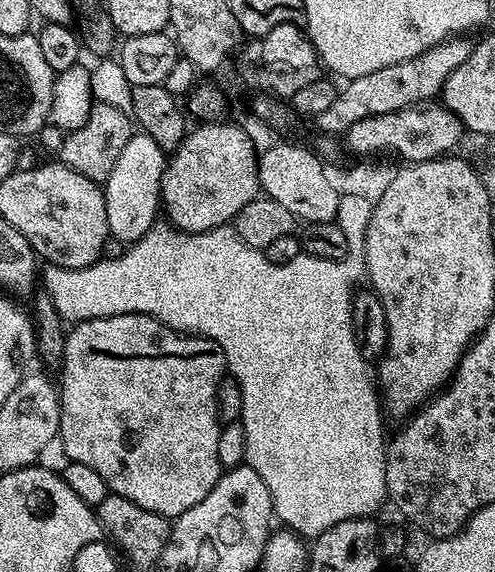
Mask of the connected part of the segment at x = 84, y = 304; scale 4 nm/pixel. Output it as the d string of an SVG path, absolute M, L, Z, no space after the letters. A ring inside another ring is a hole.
M166 221L156 222L155 226L145 233L136 243L126 248L123 256L116 260L102 258L99 262L89 265L85 269L65 269L64 267L44 266L41 271L41 287L48 291L56 306L57 313L62 320L74 325L85 319L104 319L114 315L148 315L159 323L171 327L174 331L185 335L198 335L204 339L211 339L223 351L223 361L230 378L237 381L241 389L241 422L245 429L245 460L246 466L257 469L261 481L265 481L265 489L269 489L271 510L274 518L279 519L284 528L294 531L296 535L307 541L314 541L318 535L325 533L325 529L333 529L337 521L349 521L360 518L359 506L363 503L363 495L384 494L383 486L383 456L385 454L385 435L383 439L383 419L385 411L381 406L381 395L377 390L374 378L367 376L368 360L364 359L361 349L357 345L357 337L353 333L353 301L360 286L359 278L365 275L365 264L362 258L348 257L346 259L326 259L300 253L293 257L293 261L274 263L267 259L266 254L241 241L237 237L234 226L228 225L209 229L201 233L177 231ZM275 335L279 335L279 375L275 375ZM287 383L295 383L295 391L291 391L291 399L303 399L303 423L307 427L299 427L299 431L307 431L307 467L275 467L275 399L279 399L279 415L283 415L283 403L287 403Z

